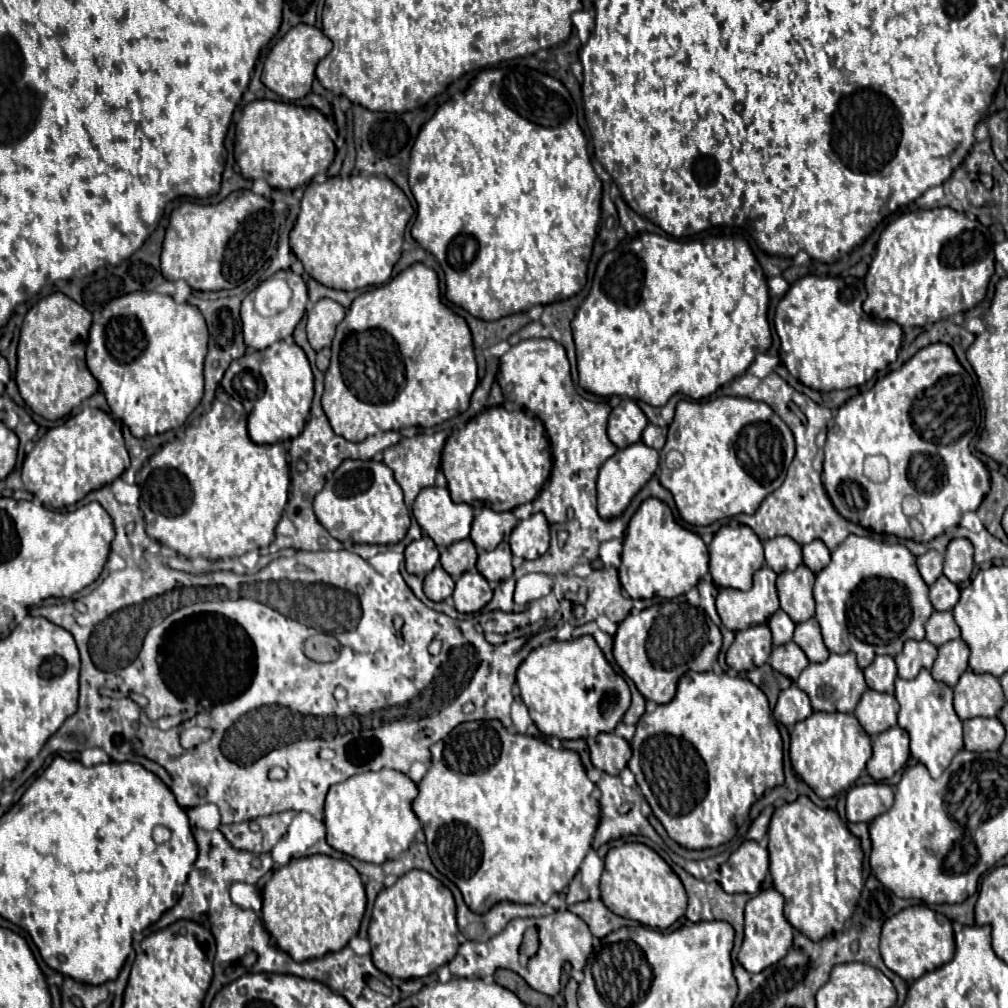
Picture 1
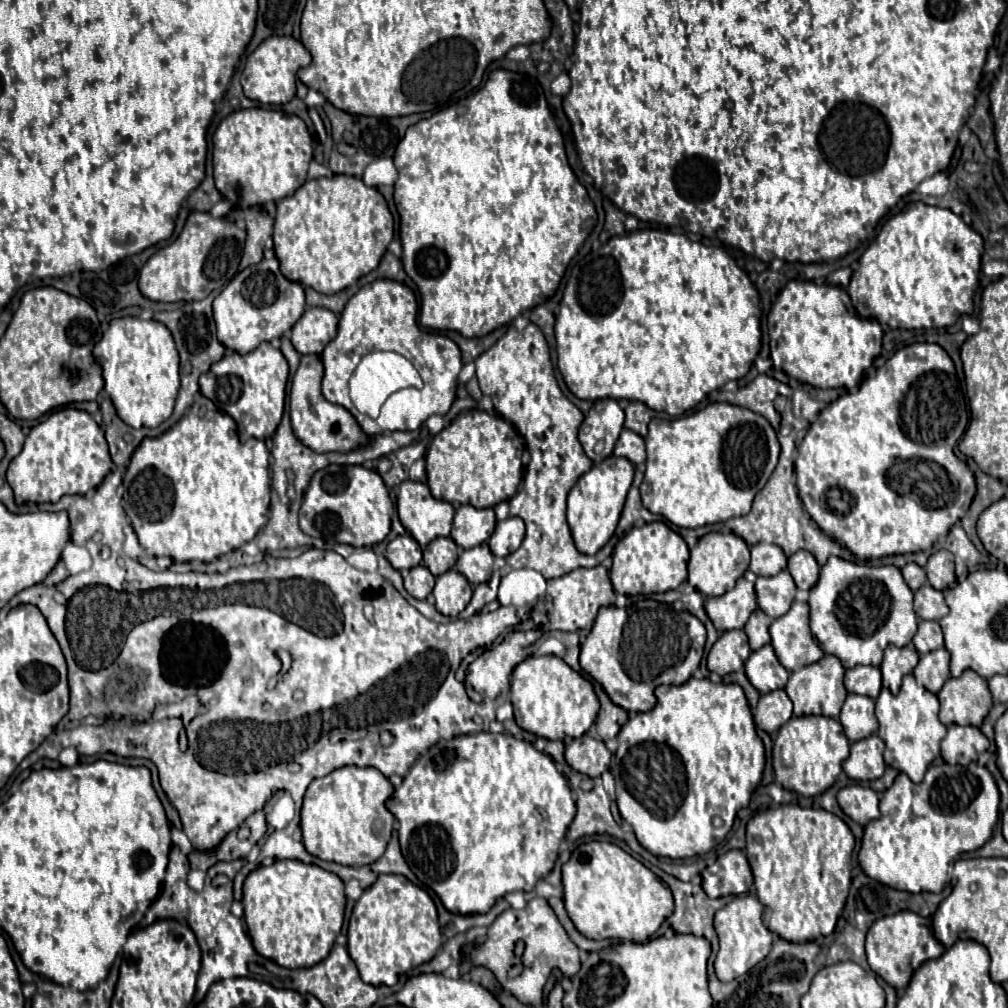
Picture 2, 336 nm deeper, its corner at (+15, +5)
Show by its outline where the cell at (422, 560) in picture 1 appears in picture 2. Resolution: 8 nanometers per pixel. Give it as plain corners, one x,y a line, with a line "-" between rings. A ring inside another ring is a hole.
403,534
387,544
385,558
397,570
409,570
421,562
421,546
413,540
413,536

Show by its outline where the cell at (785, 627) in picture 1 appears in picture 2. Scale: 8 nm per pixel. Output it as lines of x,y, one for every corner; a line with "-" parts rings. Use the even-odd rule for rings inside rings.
755,610
751,612
747,624
743,626
747,638
749,638
749,644
751,644
751,650
757,650
765,644
771,642
771,636
769,636
769,624
771,624
771,618
761,612
761,610

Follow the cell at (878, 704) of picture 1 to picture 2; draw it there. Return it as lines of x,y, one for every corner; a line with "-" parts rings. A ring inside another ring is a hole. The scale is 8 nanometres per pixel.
847,694
839,720
843,724
845,736
851,742
863,740
863,738
875,734
879,728
877,718
875,718
875,702
869,700
869,696

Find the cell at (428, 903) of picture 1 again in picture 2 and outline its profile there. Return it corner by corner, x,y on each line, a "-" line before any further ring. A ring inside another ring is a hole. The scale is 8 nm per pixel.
381,874
373,886
363,890
347,928
349,954
361,978
373,986
393,986
399,974
429,962
441,944
443,936
431,896
397,874

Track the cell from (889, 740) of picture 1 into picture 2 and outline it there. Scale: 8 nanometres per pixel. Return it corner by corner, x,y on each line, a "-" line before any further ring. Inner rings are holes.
869,736
865,740
851,744
851,756
843,762
843,772
851,780
875,780
881,778
885,772
883,762
885,744
879,736

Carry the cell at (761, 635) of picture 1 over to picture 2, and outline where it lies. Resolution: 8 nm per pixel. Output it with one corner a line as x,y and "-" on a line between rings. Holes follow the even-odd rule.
729,630
719,636
717,644
713,644
707,656
707,668
719,676
725,676
741,670
749,654
751,654
751,648
745,632

